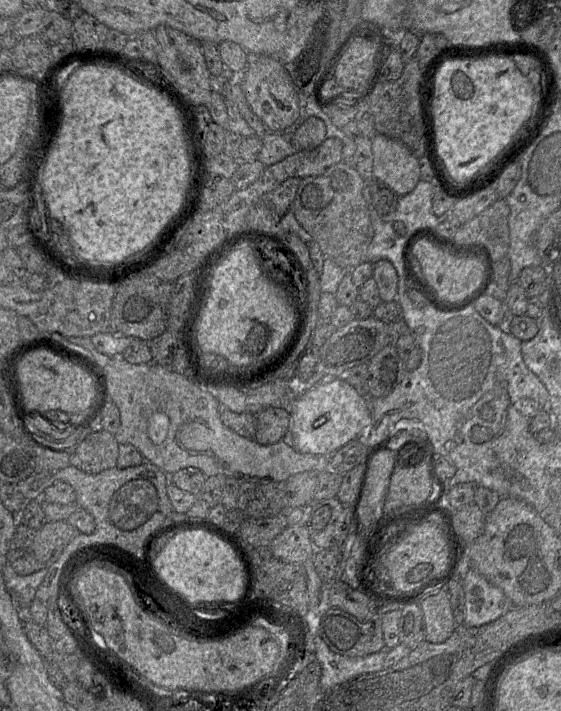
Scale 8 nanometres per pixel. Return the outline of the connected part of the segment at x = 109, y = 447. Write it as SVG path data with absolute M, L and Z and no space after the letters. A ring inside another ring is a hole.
M105 430L92 432L70 451L70 465L88 474L115 468L119 445L117 437Z

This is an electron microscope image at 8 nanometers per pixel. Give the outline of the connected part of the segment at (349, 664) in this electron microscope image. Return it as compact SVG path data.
M314 635L314 643L314 660L321 667L319 683L322 689L331 689L362 674L384 669L387 649L364 656L347 657L332 652L318 635Z

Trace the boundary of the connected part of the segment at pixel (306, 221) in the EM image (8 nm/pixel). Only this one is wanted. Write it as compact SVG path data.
M332 163L318 175L300 178L293 194L292 212L326 258L351 270L366 260L373 227L363 199L363 179L350 164Z

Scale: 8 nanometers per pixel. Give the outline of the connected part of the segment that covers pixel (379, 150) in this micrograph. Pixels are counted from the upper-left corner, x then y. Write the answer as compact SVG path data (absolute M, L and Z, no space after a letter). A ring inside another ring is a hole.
M380 133L370 137L371 174L398 196L411 192L420 180L418 158L400 141Z

